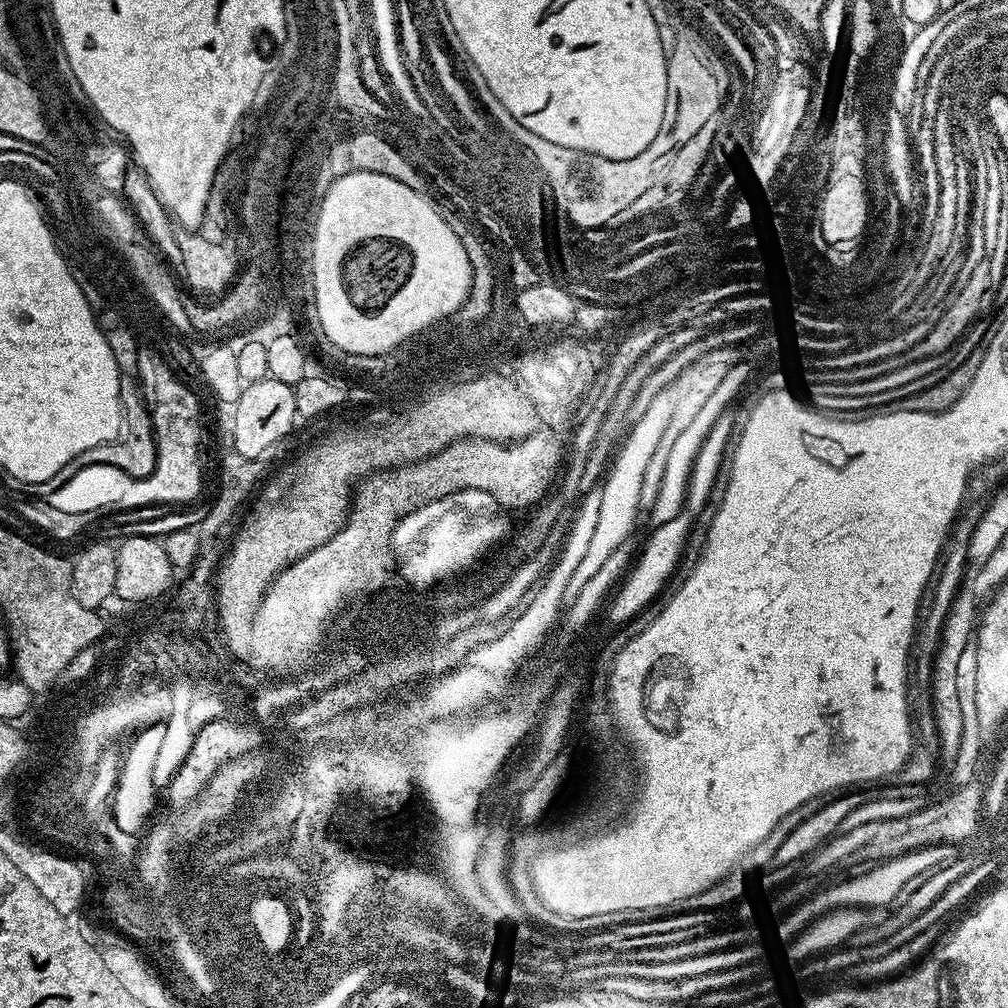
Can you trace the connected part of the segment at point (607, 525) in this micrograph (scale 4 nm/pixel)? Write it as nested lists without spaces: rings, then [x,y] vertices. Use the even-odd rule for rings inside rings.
[[[672,385],[656,393],[650,403],[645,415],[640,420],[631,425],[621,448],[617,451],[611,463],[608,478],[603,481],[603,501],[601,503],[600,517],[598,525],[590,541],[590,545],[585,553],[579,567],[575,569],[564,592],[564,604],[568,606],[577,605],[577,598],[582,587],[586,585],[598,571],[604,566],[604,561],[614,552],[615,548],[622,541],[631,537],[636,516],[639,517],[640,488],[646,467],[654,452],[661,442],[662,436],[667,432],[670,424],[672,408],[674,408],[674,398],[672,398]]]

